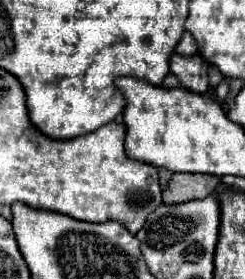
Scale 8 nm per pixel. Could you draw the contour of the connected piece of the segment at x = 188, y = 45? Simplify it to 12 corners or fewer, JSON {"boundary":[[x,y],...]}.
{"boundary":[[189,32],[181,36],[175,52],[191,56],[197,44]]}

